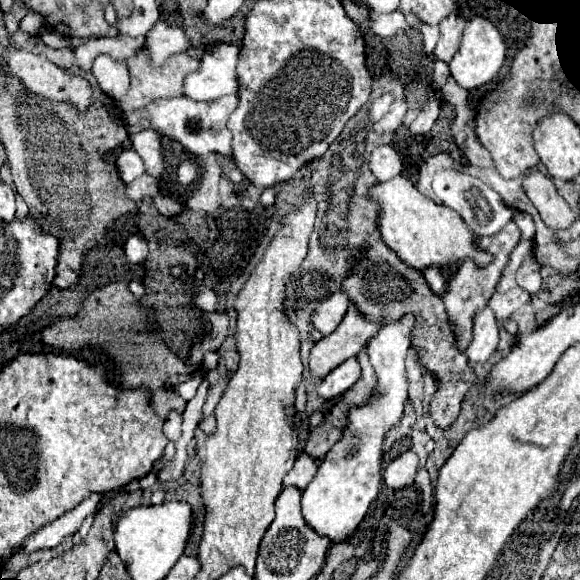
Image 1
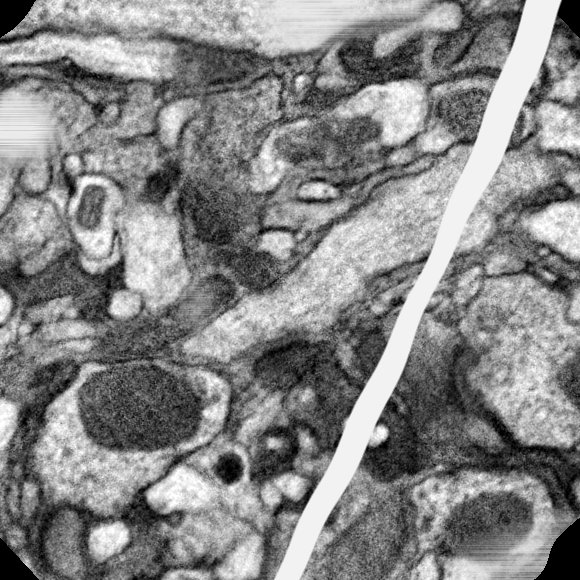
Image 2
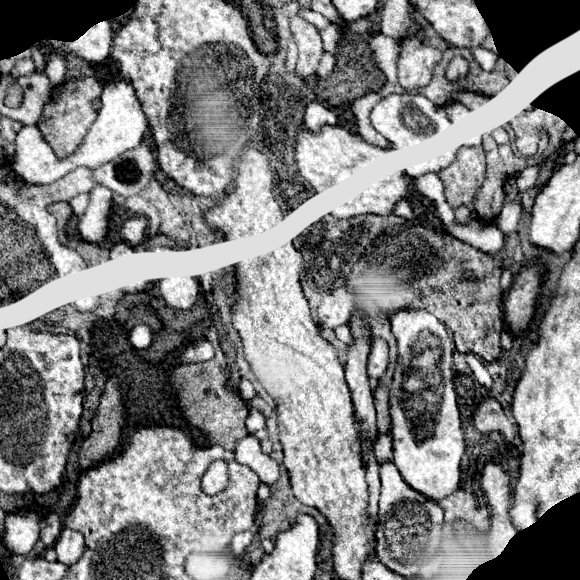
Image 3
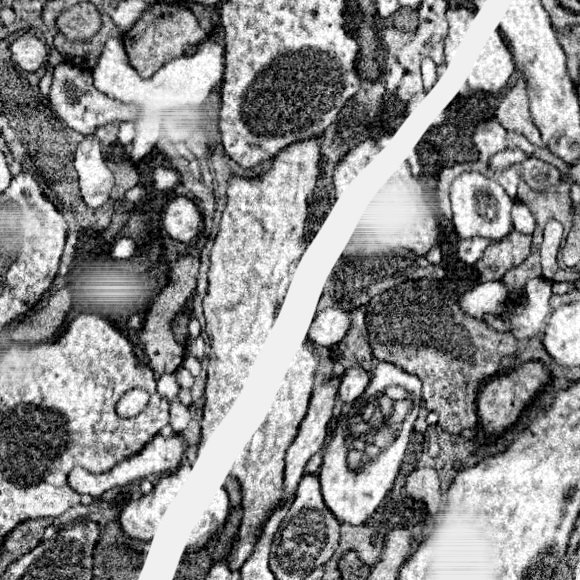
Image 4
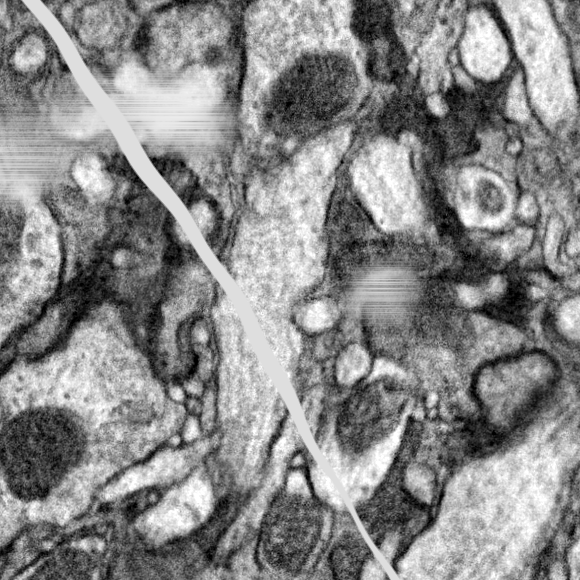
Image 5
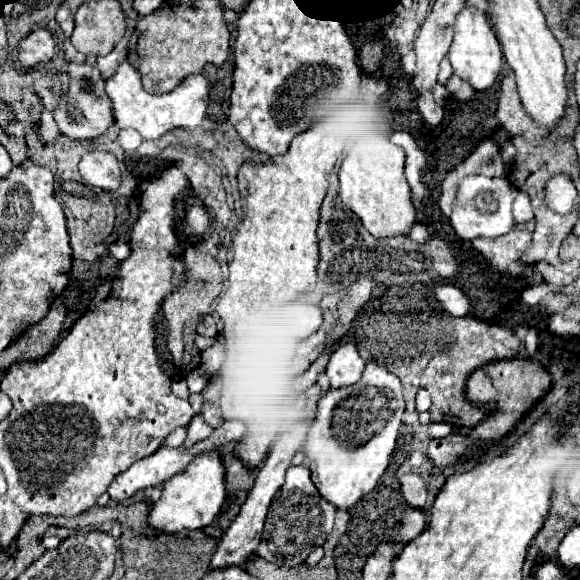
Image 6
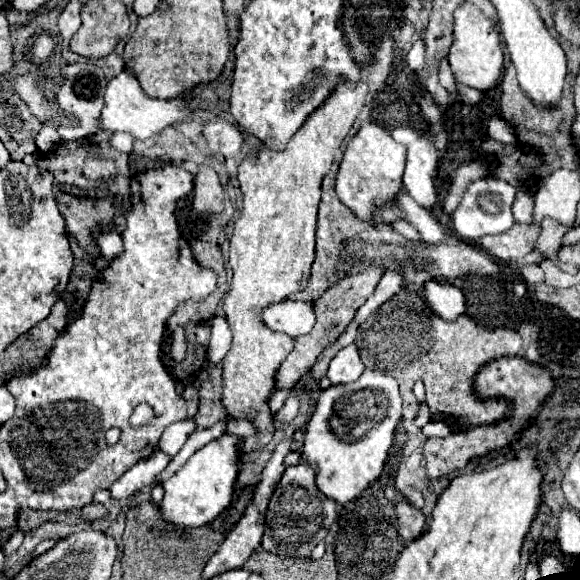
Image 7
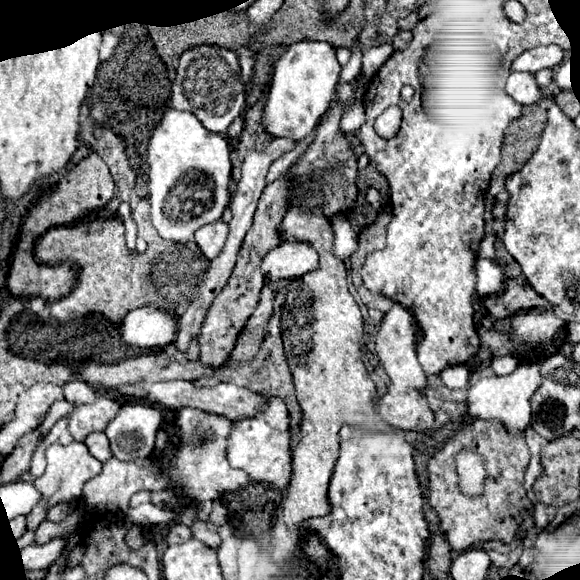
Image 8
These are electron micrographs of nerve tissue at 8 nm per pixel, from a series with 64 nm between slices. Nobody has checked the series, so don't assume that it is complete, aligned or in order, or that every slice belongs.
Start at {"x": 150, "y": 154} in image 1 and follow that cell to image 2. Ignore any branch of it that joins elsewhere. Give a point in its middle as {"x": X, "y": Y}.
{"x": 272, "y": 499}

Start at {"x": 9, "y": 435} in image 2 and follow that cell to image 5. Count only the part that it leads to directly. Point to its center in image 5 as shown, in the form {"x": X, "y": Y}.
{"x": 408, "y": 4}

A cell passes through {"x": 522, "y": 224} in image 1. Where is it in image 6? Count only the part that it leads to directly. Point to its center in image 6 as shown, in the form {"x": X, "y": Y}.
{"x": 523, "y": 212}

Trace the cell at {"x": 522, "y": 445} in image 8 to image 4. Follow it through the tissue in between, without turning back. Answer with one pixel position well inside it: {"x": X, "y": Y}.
{"x": 163, "y": 33}

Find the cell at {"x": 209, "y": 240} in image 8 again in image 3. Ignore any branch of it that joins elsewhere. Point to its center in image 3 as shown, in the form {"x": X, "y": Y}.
{"x": 379, "y": 362}

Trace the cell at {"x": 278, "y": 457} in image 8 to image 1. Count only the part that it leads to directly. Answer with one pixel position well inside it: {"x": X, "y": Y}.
{"x": 425, "y": 235}

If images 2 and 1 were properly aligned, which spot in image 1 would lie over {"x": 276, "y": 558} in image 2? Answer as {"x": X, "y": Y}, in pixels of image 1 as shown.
{"x": 94, "y": 101}

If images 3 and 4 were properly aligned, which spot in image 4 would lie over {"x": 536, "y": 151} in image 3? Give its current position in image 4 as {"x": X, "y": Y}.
{"x": 577, "y": 266}

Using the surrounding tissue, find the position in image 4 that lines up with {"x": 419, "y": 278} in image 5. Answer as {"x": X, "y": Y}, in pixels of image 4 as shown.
{"x": 419, "y": 289}

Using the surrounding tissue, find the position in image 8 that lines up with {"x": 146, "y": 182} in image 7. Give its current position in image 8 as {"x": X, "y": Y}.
{"x": 462, "y": 344}

